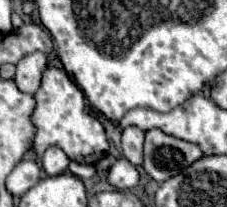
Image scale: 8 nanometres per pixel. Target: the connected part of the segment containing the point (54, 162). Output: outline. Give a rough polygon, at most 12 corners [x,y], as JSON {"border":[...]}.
{"border":[[47,148],[41,158],[49,176],[59,176],[71,160],[61,148]]}

